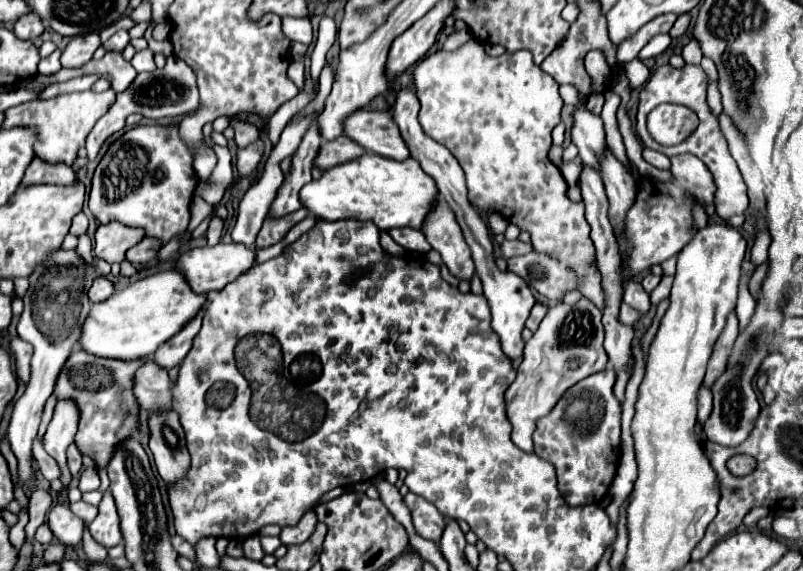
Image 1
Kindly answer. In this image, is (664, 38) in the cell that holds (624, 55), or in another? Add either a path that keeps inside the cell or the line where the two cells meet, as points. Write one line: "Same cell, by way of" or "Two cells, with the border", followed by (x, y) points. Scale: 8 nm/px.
Two cells, with the border (638, 58), (642, 47), (652, 37), (668, 31)

